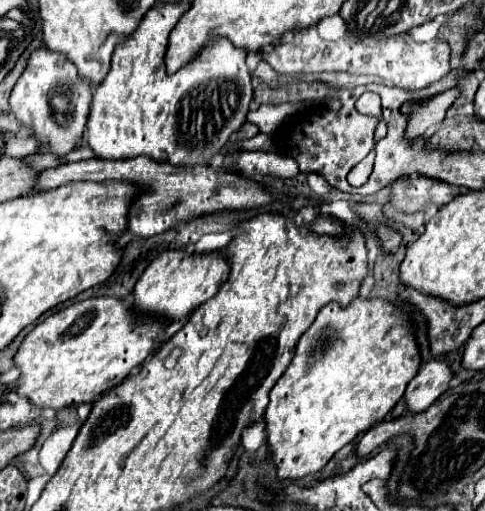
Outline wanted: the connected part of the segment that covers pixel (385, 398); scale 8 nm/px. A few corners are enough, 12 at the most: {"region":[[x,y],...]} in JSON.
{"region":[[328,303],[270,391],[280,481],[320,471],[418,373],[408,315]]}

